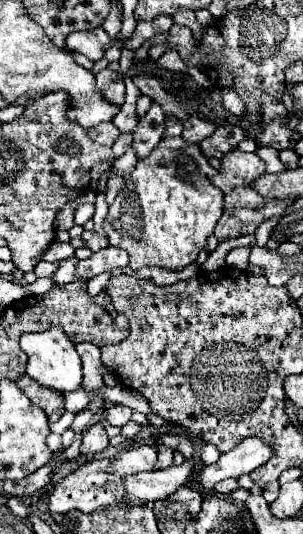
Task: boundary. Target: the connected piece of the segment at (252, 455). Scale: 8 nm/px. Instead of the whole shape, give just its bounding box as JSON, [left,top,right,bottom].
[198,437,274,491]

